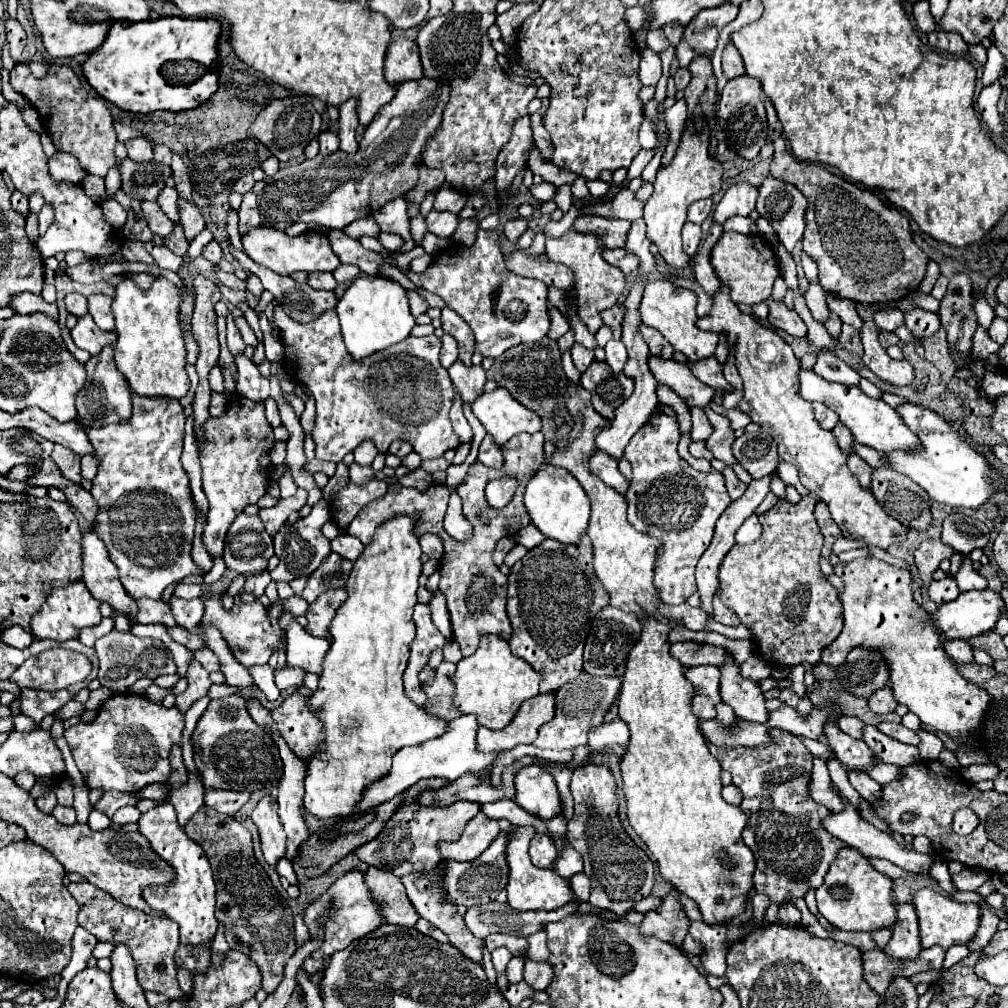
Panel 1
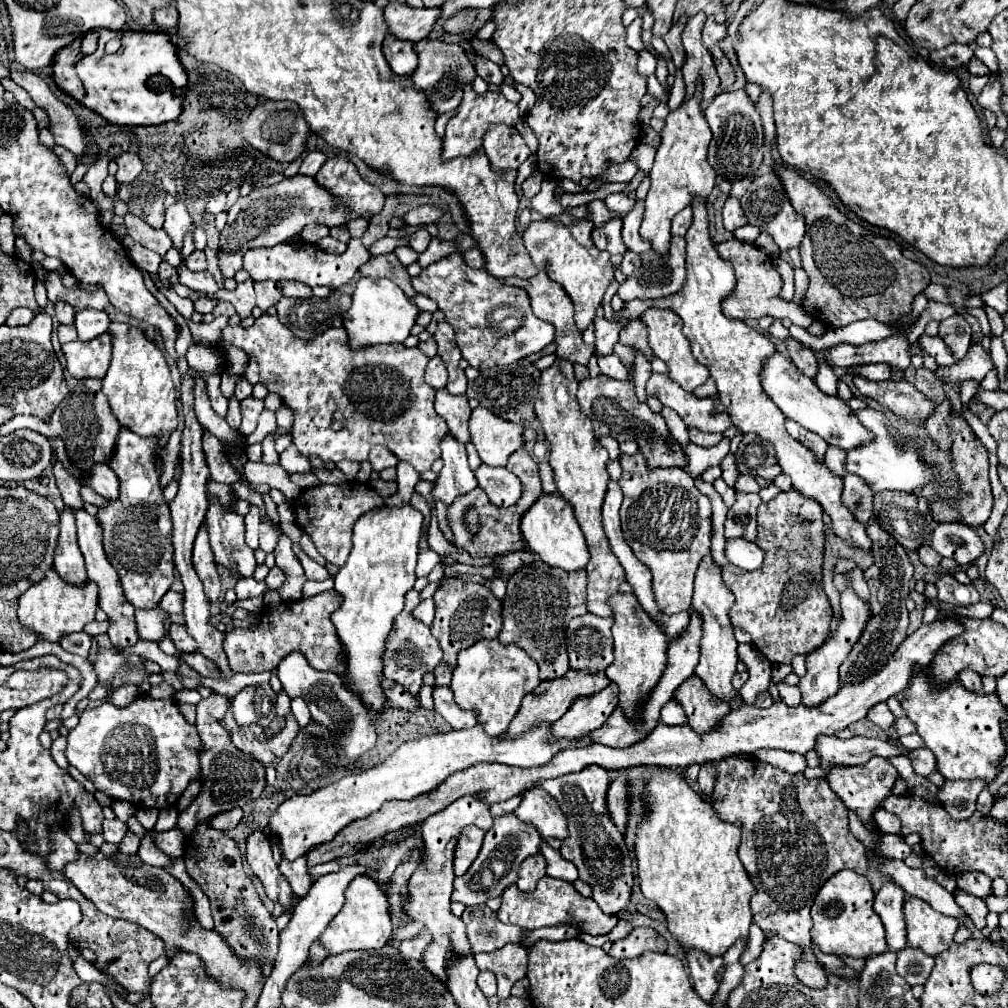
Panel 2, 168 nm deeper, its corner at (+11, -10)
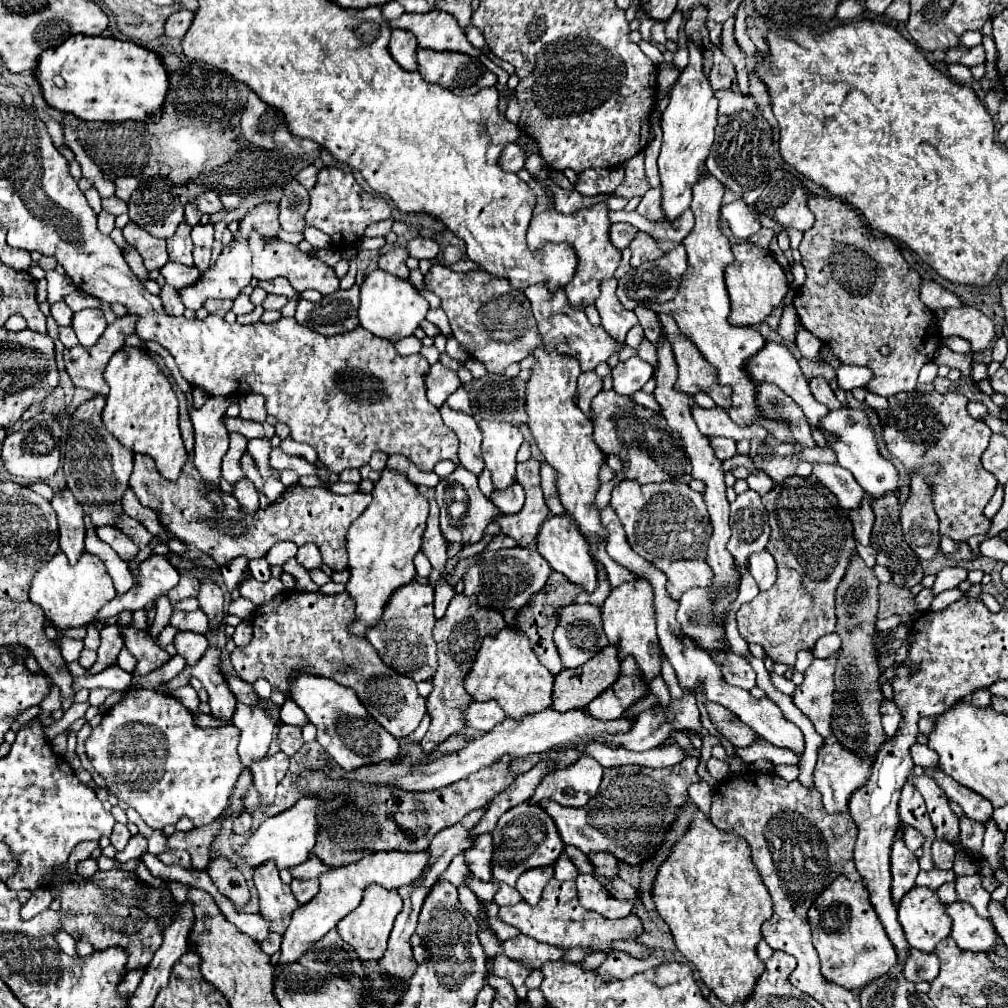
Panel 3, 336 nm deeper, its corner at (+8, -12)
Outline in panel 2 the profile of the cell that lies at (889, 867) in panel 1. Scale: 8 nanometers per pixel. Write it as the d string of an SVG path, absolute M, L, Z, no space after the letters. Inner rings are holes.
M727 759L715 765L719 771L719 779L715 783L713 793L705 799L711 803L719 819L737 825L743 831L739 857L751 875L751 881L757 887L757 895L751 899L753 921L767 933L783 937L801 947L803 955L795 963L795 977L813 989L827 987L827 971L819 965L811 947L811 903L815 901L817 891L823 883L833 877L841 869L851 869L855 873L865 873L867 869L867 849L855 835L849 831L847 807L839 797L831 791L825 779L807 779L803 773L787 773L757 759Z

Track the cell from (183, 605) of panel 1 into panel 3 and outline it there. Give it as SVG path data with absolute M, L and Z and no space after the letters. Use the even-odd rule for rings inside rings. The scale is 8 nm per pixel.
M178 631L178 635L174 637L174 647L176 647L178 655L182 655L186 659L186 665L194 665L208 649L208 641L206 641L206 635L202 635L202 633Z

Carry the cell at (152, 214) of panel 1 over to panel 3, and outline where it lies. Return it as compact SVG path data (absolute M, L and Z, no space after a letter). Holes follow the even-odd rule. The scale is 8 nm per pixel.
M130 221L124 229L122 229L126 241L142 255L144 265L148 271L152 271L154 267L162 267L168 263L168 253L166 253L166 241L152 237L150 233L146 233L142 227L134 225L134 221Z

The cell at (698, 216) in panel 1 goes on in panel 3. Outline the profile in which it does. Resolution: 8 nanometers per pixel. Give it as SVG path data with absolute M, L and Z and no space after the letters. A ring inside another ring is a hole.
M686 209L678 219L674 221L666 221L660 219L658 223L650 223L646 221L642 215L638 213L626 213L626 211L608 211L608 217L616 223L616 221L626 221L626 223L634 223L640 231L650 233L656 241L672 241L672 243L682 243L684 237L694 229L694 213L690 209Z

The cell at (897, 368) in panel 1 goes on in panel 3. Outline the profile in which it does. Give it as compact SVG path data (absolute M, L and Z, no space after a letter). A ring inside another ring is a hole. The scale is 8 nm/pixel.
M858 387L852 391L852 395L858 399L858 401L864 401L866 405L878 409L878 417L884 425L884 439L886 439L886 445L888 445L888 451L898 457L908 469L916 469L920 465L926 465L926 463L942 463L942 471L930 479L930 483L934 485L934 511L936 515L940 517L940 533L942 535L948 535L956 541L966 541L968 537L972 535L986 535L992 527L992 519L988 519L984 515L984 507L986 503L990 501L990 497L994 495L996 491L996 485L998 481L994 481L994 477L990 477L990 473L982 467L982 453L986 451L986 445L988 445L988 439L992 435L990 427L980 421L980 419L972 419L966 411L966 403L968 399L964 395L958 395L958 393L950 393L950 395L940 395L940 393L910 393L910 401L906 401L904 405L908 407L910 405L910 411L890 411L890 403L888 399L884 397L878 397L874 393L870 393L868 389L864 387Z

